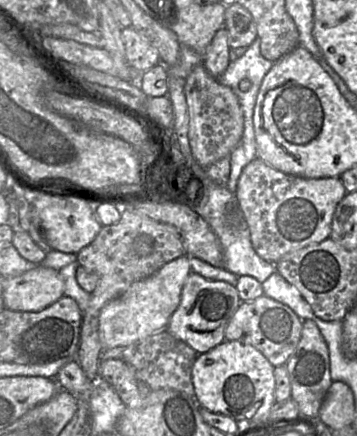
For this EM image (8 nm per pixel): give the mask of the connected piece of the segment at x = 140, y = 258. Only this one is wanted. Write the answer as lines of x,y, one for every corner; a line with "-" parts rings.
121,211
117,223
102,226
96,238
77,254
79,265
98,276
98,283
90,293
89,304
83,314
77,352
77,362
90,380
99,373
101,353
104,351
99,340
101,309
120,297
133,283
151,276
166,263
185,255
181,236
174,226
133,211

